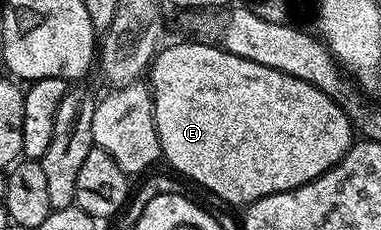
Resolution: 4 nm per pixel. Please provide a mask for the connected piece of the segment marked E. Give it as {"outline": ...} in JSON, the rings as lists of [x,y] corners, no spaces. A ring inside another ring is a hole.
{"outline":[[[199,43],[203,44],[175,44],[172,46],[172,48],[167,49],[164,47],[162,51],[160,51],[158,55],[155,56],[153,63],[149,68],[149,77],[151,76],[151,80],[149,79],[149,86],[152,96],[155,97],[155,125],[157,126],[157,134],[159,135],[159,151],[164,161],[167,159],[168,162],[171,163],[172,166],[180,172],[181,175],[188,176],[188,178],[191,179],[193,183],[200,184],[200,186],[203,188],[208,188],[208,190],[211,191],[213,195],[220,196],[220,198],[223,199],[225,203],[240,204],[240,206],[251,204],[253,201],[265,198],[274,192],[288,192],[294,188],[299,188],[302,186],[302,184],[313,182],[321,174],[325,174],[327,171],[329,171],[329,169],[331,169],[334,164],[339,164],[341,162],[341,158],[351,148],[353,137],[351,137],[351,120],[346,116],[345,113],[343,113],[344,105],[340,103],[340,101],[334,100],[333,97],[331,97],[329,94],[325,94],[317,86],[313,86],[309,82],[301,82],[301,78],[293,78],[281,70],[273,70],[269,66],[261,66],[257,62],[249,62],[245,58],[237,58],[237,54],[229,54],[228,52],[224,52],[222,48],[216,46],[214,43]]]}

